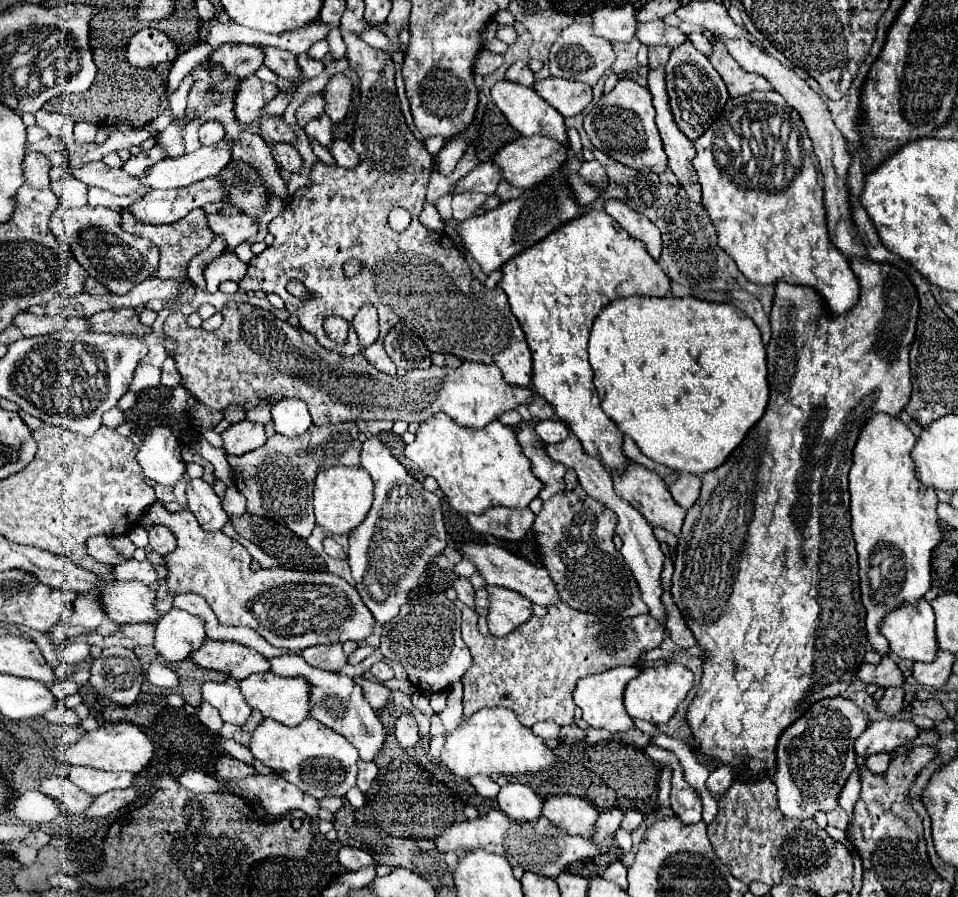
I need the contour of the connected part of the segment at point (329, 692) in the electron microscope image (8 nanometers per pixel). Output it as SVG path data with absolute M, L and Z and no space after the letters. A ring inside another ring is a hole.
M299 654L269 658L269 662L271 662L271 672L275 672L277 676L303 676L309 684L313 684L311 716L315 720L319 720L321 724L325 724L327 728L339 732L343 738L347 738L359 750L361 760L367 760L367 762L375 760L375 756L381 752L381 748L385 744L387 732L385 732L379 716L375 714L375 710L365 700L361 686L353 678L313 668Z

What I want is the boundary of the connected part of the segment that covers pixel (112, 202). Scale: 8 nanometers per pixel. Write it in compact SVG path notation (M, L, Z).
M95 186L88 187L88 204L89 206L107 206L107 208L123 208L133 204L135 200L139 200L143 194L133 194L133 196L113 196L110 192L95 188Z

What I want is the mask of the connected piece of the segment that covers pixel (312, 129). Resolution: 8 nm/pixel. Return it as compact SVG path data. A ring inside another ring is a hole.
M327 114L307 122L305 126L307 138L309 140L317 140L323 148L329 148L329 144L333 144L333 132L331 132L331 120Z

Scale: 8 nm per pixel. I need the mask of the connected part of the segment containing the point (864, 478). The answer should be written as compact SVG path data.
M877 414L861 428L861 436L853 448L853 466L849 472L849 494L851 494L851 530L857 542L859 554L859 576L861 576L861 600L867 610L867 638L873 648L885 656L887 640L879 634L879 620L901 602L917 602L931 588L931 552L941 540L939 520L935 514L937 492L927 488L915 472L915 464L911 460L911 450L915 446L915 434L899 416Z

